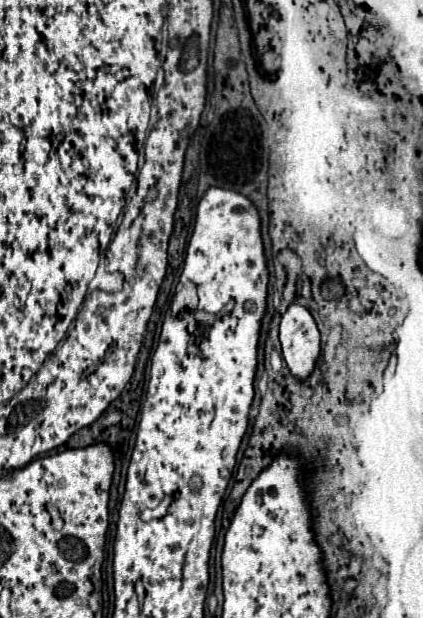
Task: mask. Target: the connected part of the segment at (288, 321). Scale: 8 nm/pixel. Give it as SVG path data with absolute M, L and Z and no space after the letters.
M292 304L282 316L280 342L290 374L306 380L320 360L320 332L316 320L304 306Z

